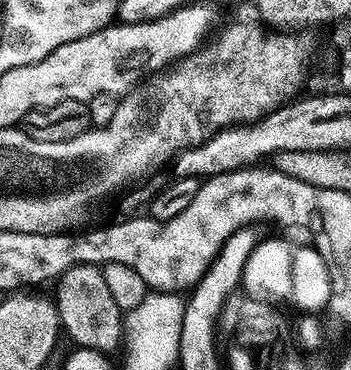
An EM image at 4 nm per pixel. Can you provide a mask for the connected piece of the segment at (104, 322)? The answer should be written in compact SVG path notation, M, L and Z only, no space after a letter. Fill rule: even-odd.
M78 264L71 271L63 273L56 287L58 290L54 292L54 299L65 335L69 335L79 347L112 354L119 346L120 339L123 336L125 339L126 316L106 287L103 269L97 265Z

